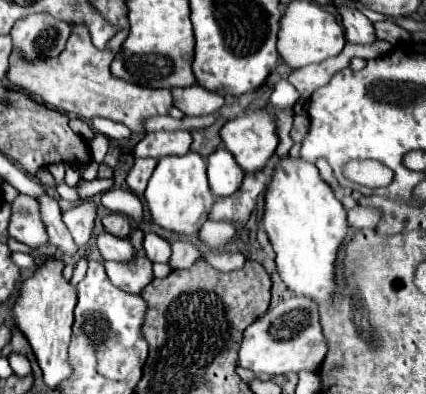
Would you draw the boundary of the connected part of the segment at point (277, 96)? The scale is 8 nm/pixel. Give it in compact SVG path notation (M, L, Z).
M280 80L270 96L270 102L278 108L292 108L298 102L298 98L300 98L298 90L288 80Z

